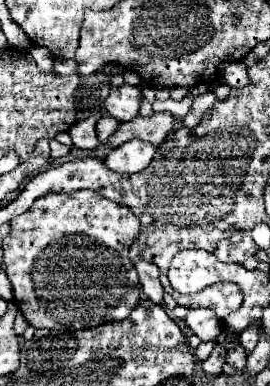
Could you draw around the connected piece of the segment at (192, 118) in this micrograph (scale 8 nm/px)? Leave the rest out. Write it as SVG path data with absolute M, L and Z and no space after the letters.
M205 91L205 93L197 95L197 97L193 99L191 109L189 109L189 113L185 115L183 123L185 123L187 127L195 127L195 125L199 125L199 121L201 121L201 117L203 117L203 113L205 113L205 111L209 111L209 109L213 107L213 103L215 103L215 101L217 101L217 97L215 97L215 93L213 93L213 91Z

